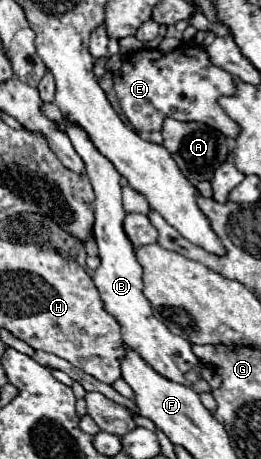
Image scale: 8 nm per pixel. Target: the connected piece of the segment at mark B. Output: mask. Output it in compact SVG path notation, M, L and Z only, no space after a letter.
M66 123L66 133L76 153L84 161L86 177L90 179L96 195L94 235L100 247L100 267L94 271L94 285L104 303L104 311L118 321L122 339L126 339L126 343L130 343L130 347L134 347L146 359L146 363L150 363L160 375L166 375L166 379L182 385L190 385L186 383L184 373L198 363L198 357L192 353L190 343L186 339L172 335L168 327L154 317L150 301L144 297L142 290L143 268L136 261L130 243L126 243L126 235L122 235L122 215L126 213L122 209L122 197L120 197L120 175L118 171L114 171L114 165L104 155L98 155L98 151L94 151L94 145L90 143L90 139L86 139L86 135L82 135L82 131L78 131L78 127L70 127Z

